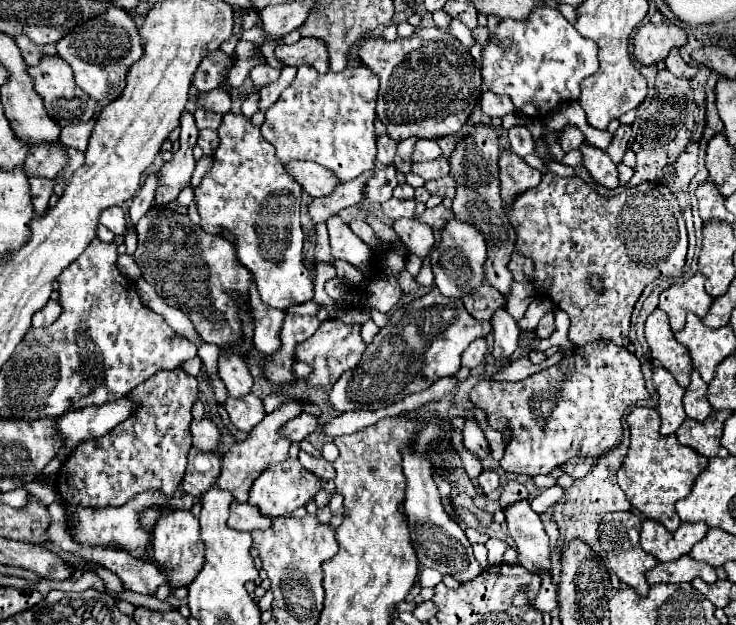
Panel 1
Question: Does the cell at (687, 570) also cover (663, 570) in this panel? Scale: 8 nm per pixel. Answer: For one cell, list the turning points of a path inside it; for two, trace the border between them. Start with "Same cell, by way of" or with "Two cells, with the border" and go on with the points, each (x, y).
Same cell, by way of (674, 568)

